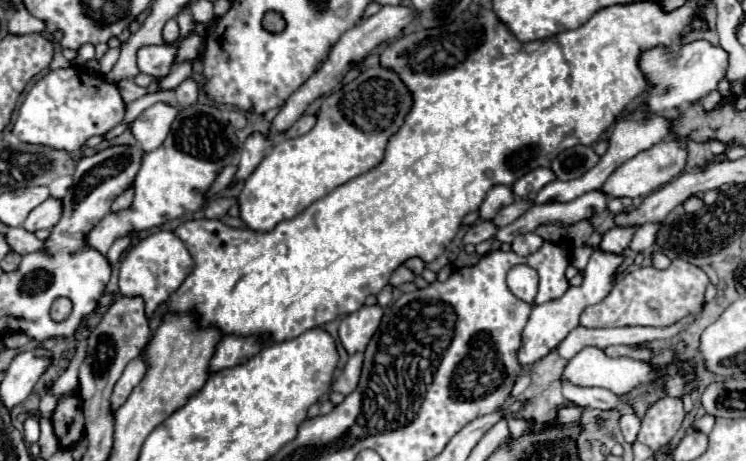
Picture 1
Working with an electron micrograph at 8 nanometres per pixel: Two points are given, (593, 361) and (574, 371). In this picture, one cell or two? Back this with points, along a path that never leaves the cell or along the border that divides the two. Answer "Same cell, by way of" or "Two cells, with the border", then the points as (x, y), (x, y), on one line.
Same cell, by way of (584, 372)

